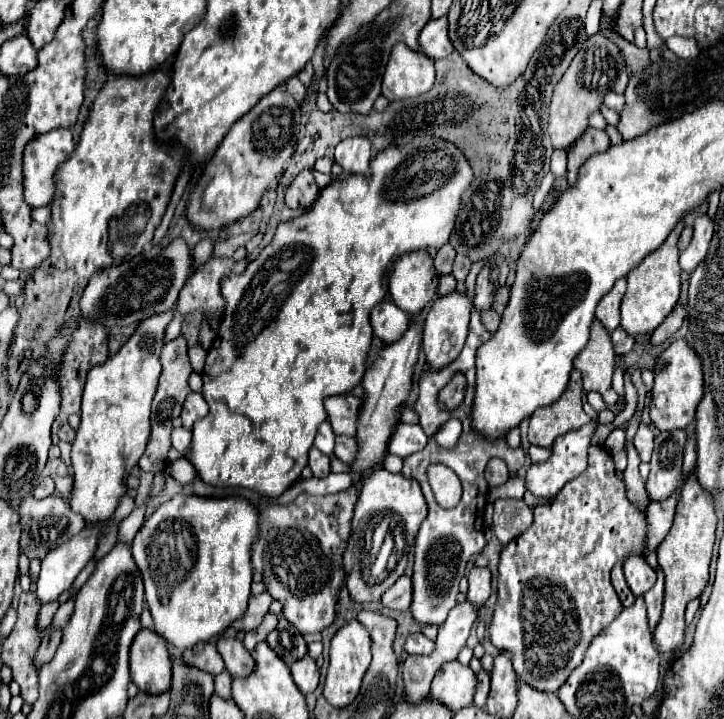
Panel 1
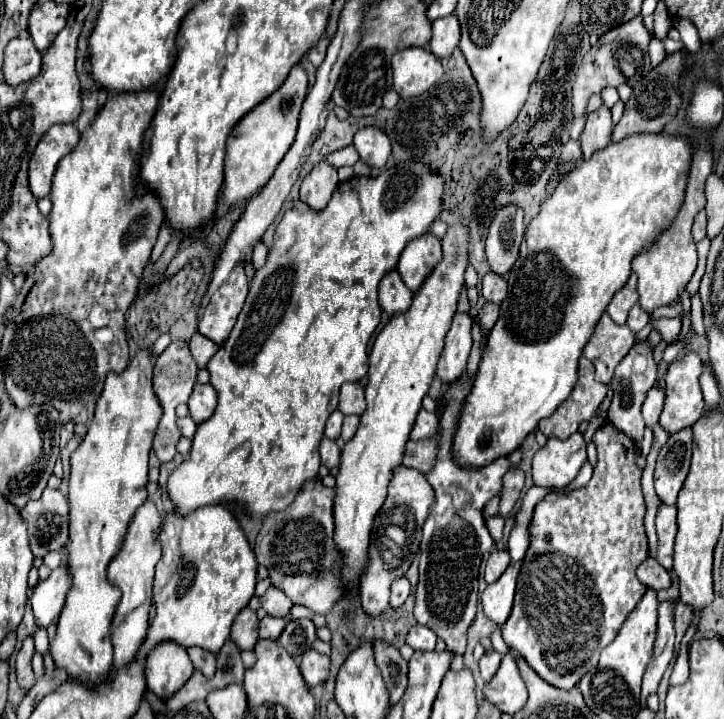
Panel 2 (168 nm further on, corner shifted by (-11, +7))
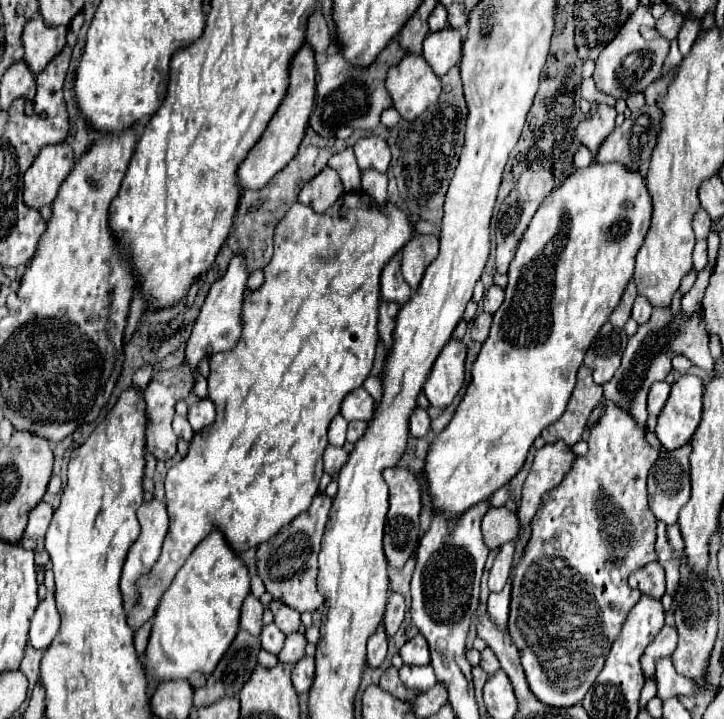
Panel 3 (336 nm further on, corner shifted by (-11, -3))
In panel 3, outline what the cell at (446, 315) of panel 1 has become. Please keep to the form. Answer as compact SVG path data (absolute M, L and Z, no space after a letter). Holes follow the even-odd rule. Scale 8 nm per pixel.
M449 340L431 370L427 386L423 388L431 406L445 408L453 402L465 382L465 358L467 346L463 340Z

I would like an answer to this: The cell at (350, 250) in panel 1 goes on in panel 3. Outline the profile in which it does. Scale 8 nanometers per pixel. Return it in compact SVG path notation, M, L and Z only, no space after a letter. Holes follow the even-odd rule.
M361 190L345 192L323 214L315 214L311 208L295 202L287 210L285 218L277 224L277 228L275 228L275 254L263 270L265 272L265 282L259 290L251 292L245 298L245 304L243 304L243 334L241 334L239 344L229 352L213 354L209 358L209 370L211 370L209 372L209 398L217 406L217 418L215 418L213 424L205 426L201 432L197 432L193 436L187 456L167 472L165 502L167 502L167 512L169 512L169 532L167 532L167 538L165 538L165 544L163 544L161 558L155 564L155 570L151 570L151 574L147 578L139 580L139 594L141 594L139 596L139 606L127 618L127 622L133 630L137 630L143 622L151 620L151 616L155 614L155 606L159 602L159 594L163 594L163 590L167 590L167 584L171 584L171 578L183 566L183 562L191 554L193 546L197 546L205 538L205 534L209 534L209 530L213 530L213 528L221 530L223 536L227 538L227 542L231 544L231 548L235 552L239 552L239 550L247 550L251 546L259 546L261 542L267 542L271 536L275 536L279 532L281 526L289 524L295 516L299 516L301 512L305 512L309 508L313 496L317 494L319 480L321 480L321 474L323 474L323 450L327 446L327 428L329 428L331 420L339 414L341 400L351 390L363 386L363 382L369 376L371 366L373 366L375 346L377 346L377 340L379 340L377 320L379 320L379 298L381 298L381 294L379 294L381 270L385 268L385 264L393 256L397 256L403 250L403 246L413 236L415 236L415 224L411 222L409 214L405 214L393 202L385 202L385 206L379 206L369 194L365 194Z

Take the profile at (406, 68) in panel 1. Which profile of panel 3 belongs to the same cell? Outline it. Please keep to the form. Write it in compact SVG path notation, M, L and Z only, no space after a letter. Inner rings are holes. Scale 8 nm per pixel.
M421 54L405 56L397 66L391 66L387 72L387 90L391 94L393 106L405 120L415 120L421 116L429 104L433 104L441 94L441 78L433 74L431 66L427 66Z

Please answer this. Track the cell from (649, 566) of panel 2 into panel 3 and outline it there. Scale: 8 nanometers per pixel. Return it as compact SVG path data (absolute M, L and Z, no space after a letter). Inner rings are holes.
M651 562L629 576L629 586L637 588L641 594L661 600L665 594L665 572L659 562Z

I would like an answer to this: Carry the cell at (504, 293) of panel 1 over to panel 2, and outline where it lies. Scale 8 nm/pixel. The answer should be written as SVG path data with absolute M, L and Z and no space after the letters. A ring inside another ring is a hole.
M493 272L485 274L483 278L483 290L481 290L483 298L487 302L493 302L493 304L501 304L501 300L505 298L507 294L507 282L501 278L501 276L495 276Z

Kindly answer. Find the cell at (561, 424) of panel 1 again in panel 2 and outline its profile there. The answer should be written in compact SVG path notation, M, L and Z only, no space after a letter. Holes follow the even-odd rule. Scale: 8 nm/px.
M587 358L579 360L579 380L571 392L571 396L553 412L549 418L543 418L539 422L539 430L549 438L557 436L565 440L573 432L577 432L581 422L587 422L597 406L607 396L607 384L599 384L593 378L595 368Z

